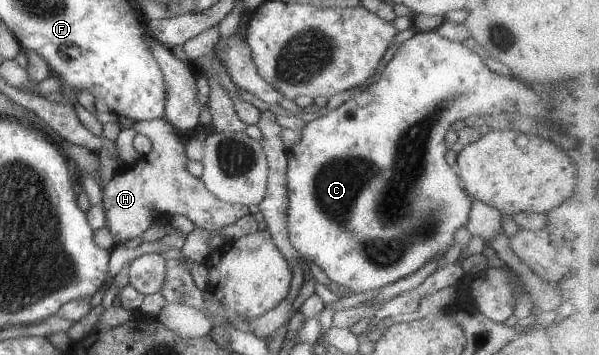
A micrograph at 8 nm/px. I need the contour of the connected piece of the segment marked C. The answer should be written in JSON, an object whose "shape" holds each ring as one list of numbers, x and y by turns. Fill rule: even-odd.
{"shape":[[419,31,409,40,393,47,386,59,381,78,357,92,355,96,347,99,341,106,331,110,303,128,301,140,287,149,287,232,291,246,299,252,301,257,306,257,313,264,317,264,331,281,344,286,354,293,379,290,388,284,395,284,397,280,415,274,423,268,431,258,442,256,455,244,454,234,461,226,466,227,469,222,472,198,459,186,459,177,456,169,445,160,445,155,450,148,445,144,447,131,457,120,465,120,473,115,499,116,503,113,519,113,534,116,537,113,537,96,535,88,525,80,519,80,511,75,506,75,503,68,502,75,498,75,487,68,476,52,465,47,460,42,447,40,437,34,437,31]]}

